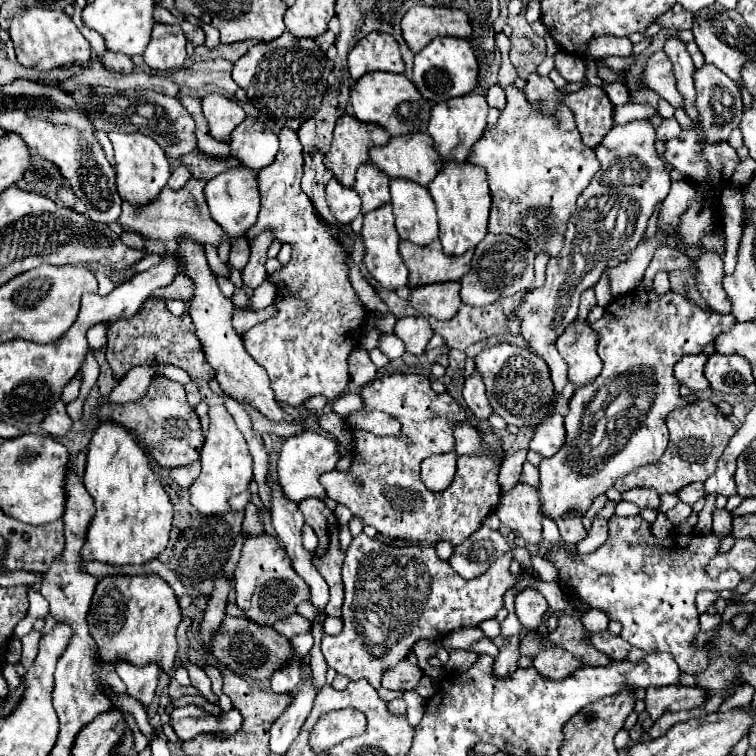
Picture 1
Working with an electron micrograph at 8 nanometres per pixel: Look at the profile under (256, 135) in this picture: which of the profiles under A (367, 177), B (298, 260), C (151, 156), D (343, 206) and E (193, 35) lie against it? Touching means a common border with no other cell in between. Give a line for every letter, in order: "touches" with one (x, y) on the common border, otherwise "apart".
A: apart
B: touches (275, 156)
C: apart
D: apart
E: apart

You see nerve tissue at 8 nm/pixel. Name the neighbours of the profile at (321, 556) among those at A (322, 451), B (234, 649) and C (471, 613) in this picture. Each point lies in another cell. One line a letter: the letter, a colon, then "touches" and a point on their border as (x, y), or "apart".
A: touches (310, 497)
B: apart
C: touches (343, 583)

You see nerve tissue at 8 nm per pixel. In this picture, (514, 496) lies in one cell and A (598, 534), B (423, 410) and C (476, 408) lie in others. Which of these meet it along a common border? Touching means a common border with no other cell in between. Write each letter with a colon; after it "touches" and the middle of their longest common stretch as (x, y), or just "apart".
A: apart
B: touches (498, 502)
C: apart

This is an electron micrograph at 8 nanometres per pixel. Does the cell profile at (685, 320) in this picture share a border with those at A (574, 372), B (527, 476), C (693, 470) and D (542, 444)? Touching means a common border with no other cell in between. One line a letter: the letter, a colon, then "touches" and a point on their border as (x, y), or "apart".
A: touches (597, 355)
B: touches (538, 478)
C: touches (665, 448)
D: touches (563, 440)

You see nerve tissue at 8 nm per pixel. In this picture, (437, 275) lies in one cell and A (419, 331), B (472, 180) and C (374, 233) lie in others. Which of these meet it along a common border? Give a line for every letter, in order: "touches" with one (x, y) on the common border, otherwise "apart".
A: apart
B: touches (449, 254)
C: touches (404, 262)

